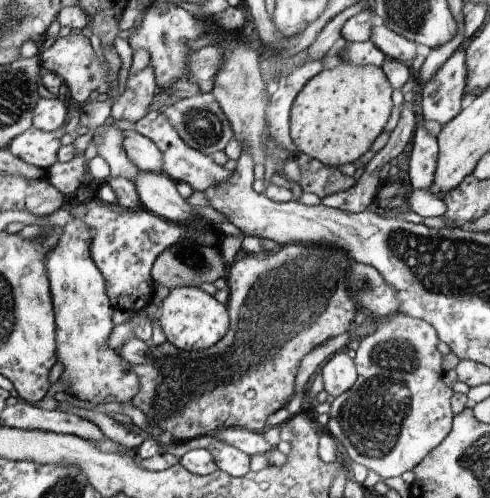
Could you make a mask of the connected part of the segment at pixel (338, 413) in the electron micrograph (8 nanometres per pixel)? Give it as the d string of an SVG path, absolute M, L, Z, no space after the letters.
M398 311L382 319L373 334L358 340L359 348L353 360L359 377L350 390L337 396L331 403L328 432L336 438L340 448L344 446L352 462L376 472L382 481L390 480L407 470L413 470L448 436L454 415L451 398L455 392L444 384L445 371L441 366L443 354L437 348L438 334L425 320Z

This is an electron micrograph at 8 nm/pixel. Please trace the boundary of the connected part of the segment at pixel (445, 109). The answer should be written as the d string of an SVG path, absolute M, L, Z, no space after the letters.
M461 46L426 84L422 93L422 116L441 126L456 118L462 108L466 86L466 51Z

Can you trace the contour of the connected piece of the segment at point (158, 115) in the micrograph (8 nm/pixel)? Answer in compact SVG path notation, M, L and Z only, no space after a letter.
M161 108L152 110L148 113L144 120L135 121L132 126L140 134L150 138L162 152L163 172L171 177L176 183L186 182L190 184L194 191L203 192L207 188L216 187L216 184L222 184L232 176L232 172L226 170L223 165L218 165L213 155L200 152L199 149L192 148L183 138L176 132L176 128L168 120L168 116L162 114Z

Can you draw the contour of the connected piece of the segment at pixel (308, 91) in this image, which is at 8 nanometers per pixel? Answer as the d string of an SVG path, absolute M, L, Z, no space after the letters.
M341 63L333 69L320 71L302 87L292 103L290 136L293 140L293 148L330 167L342 166L358 160L370 150L374 140L386 128L393 107L393 91L382 67Z

